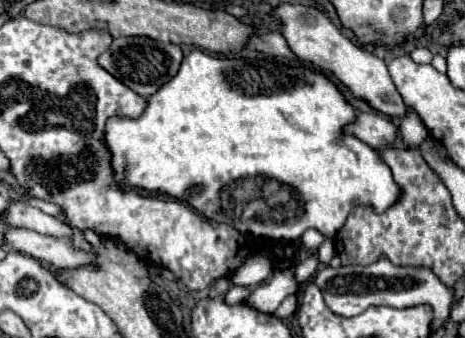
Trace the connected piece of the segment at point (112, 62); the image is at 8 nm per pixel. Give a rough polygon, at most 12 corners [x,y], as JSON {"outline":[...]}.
{"outline":[[118,37],[98,63],[148,99],[176,75],[182,51]]}

